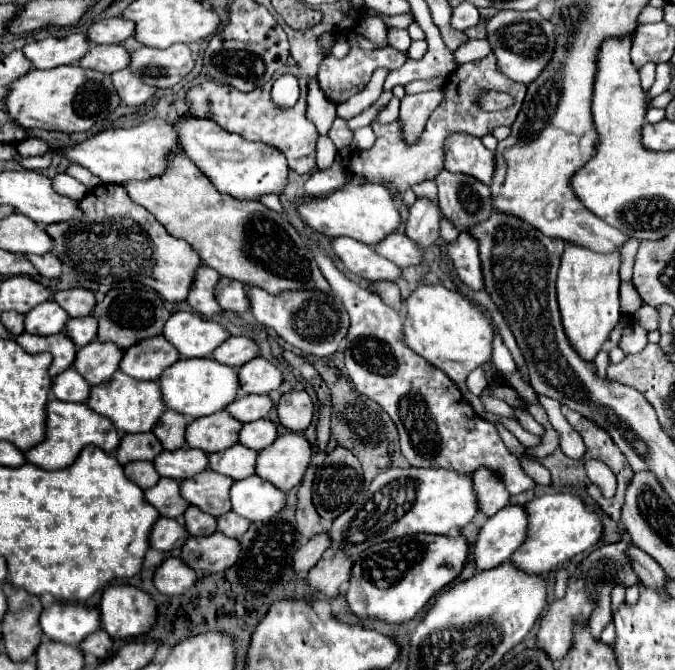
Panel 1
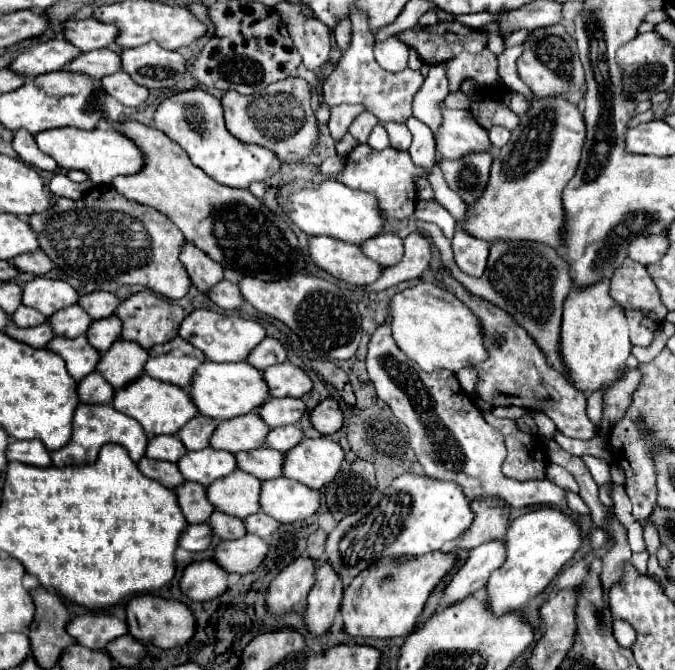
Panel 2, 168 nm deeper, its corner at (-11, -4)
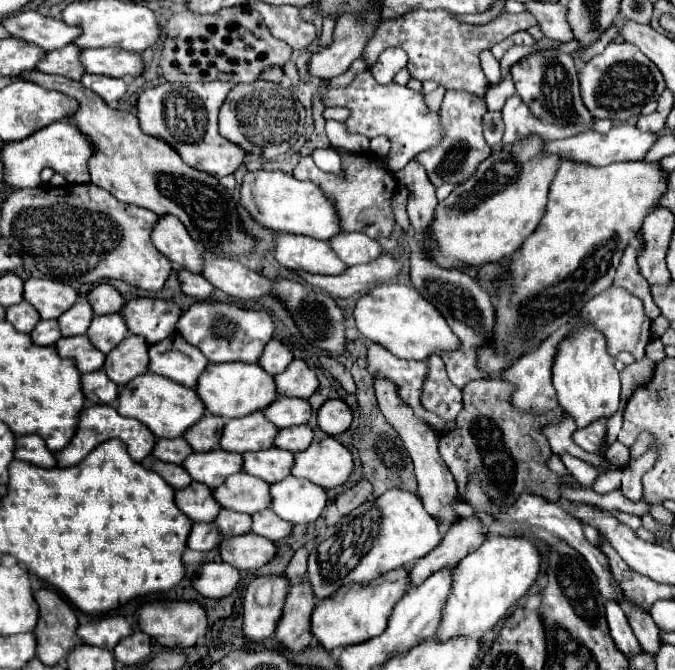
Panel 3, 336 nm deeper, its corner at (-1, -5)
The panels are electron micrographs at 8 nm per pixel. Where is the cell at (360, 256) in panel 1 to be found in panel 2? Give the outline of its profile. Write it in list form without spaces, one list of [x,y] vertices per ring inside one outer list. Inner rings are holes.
[[[313,236],[309,240],[309,256],[313,264],[337,280],[349,284],[371,284],[379,278],[381,266],[363,258],[359,246],[329,236]]]

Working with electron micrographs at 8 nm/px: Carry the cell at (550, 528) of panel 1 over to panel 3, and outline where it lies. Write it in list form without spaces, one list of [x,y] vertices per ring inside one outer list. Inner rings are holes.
[[[501,535],[489,537],[475,553],[461,559],[459,565],[455,567],[453,589],[451,589],[451,595],[449,595],[447,605],[443,609],[443,619],[441,619],[441,627],[439,627],[437,637],[439,639],[449,639],[453,635],[479,637],[485,631],[493,629],[493,625],[505,617],[509,607],[515,605],[531,589],[531,585],[537,581],[539,571],[541,571],[541,553],[539,553],[533,539],[529,539],[529,537],[501,537]]]

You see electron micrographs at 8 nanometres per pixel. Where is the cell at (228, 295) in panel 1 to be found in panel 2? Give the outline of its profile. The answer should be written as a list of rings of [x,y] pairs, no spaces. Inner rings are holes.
[[[221,280],[207,292],[209,300],[215,302],[223,310],[235,310],[243,304],[243,296],[239,296],[239,286],[227,280]]]

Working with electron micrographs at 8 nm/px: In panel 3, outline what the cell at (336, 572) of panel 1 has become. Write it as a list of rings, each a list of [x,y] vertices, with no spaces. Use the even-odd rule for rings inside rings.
[[[309,581],[293,585],[289,597],[285,599],[283,617],[277,625],[277,639],[285,647],[301,651],[311,643],[313,633],[309,631],[309,617],[313,609],[315,609],[315,595],[311,591]]]

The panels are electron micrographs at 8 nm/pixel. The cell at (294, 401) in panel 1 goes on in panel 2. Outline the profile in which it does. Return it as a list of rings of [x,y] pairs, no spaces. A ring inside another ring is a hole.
[[[327,398],[319,402],[319,406],[311,412],[311,422],[323,436],[335,434],[343,426],[341,404],[335,398]]]

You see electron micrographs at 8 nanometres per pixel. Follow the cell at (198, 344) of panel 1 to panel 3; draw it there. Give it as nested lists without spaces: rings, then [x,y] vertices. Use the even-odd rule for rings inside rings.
[[[195,303],[191,305],[177,323],[177,331],[185,341],[201,349],[209,363],[223,361],[257,361],[265,343],[273,337],[273,321],[263,311],[247,311],[239,305],[225,303]]]

